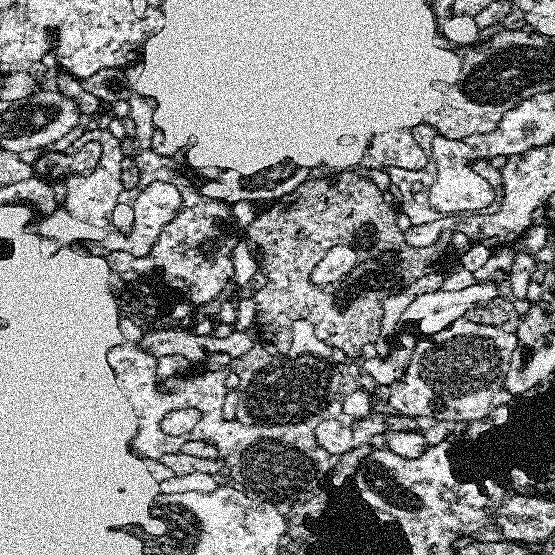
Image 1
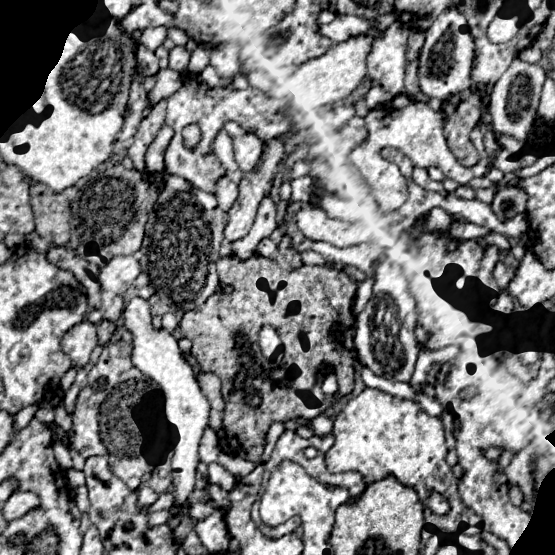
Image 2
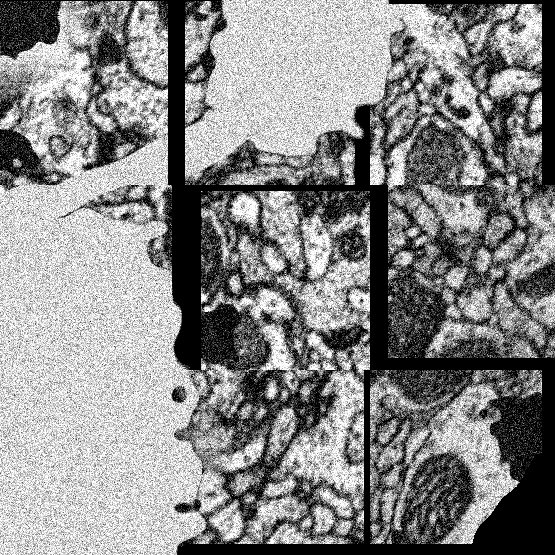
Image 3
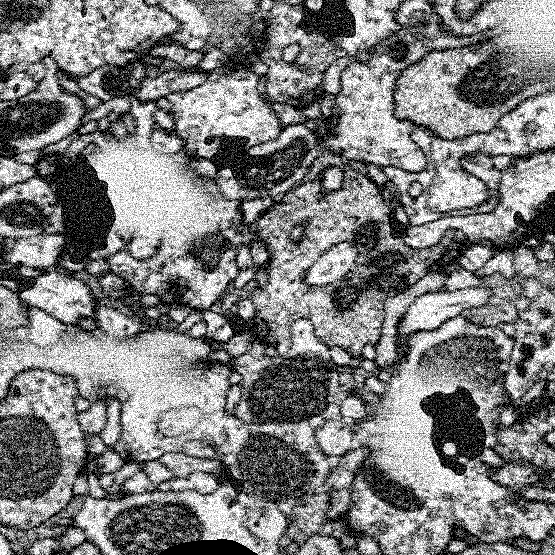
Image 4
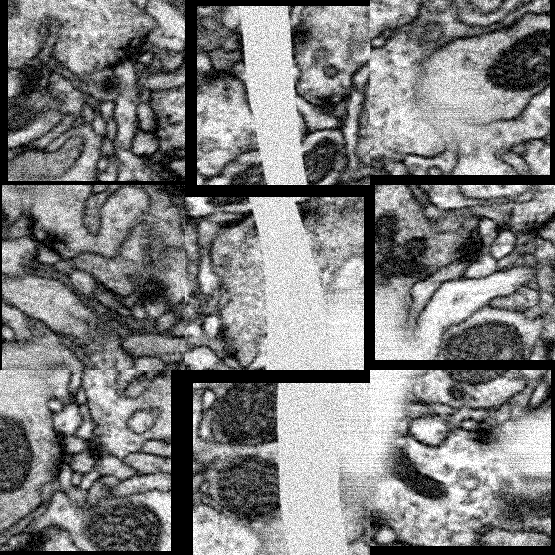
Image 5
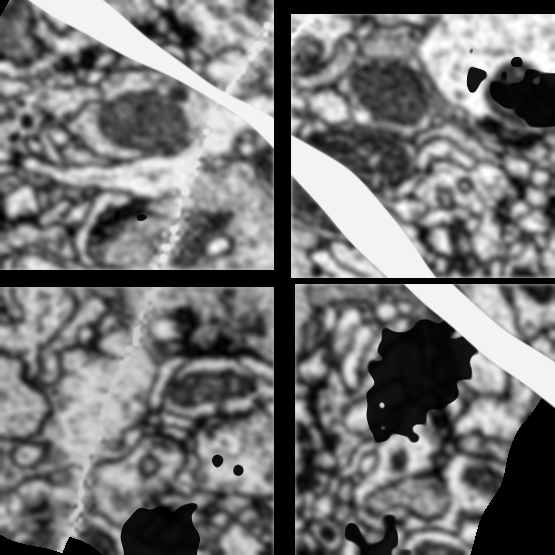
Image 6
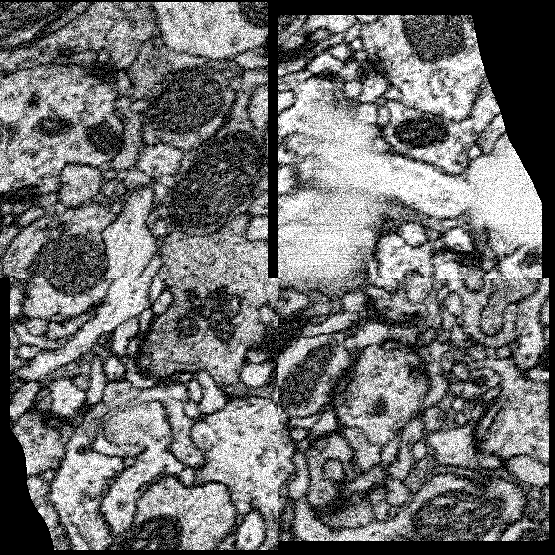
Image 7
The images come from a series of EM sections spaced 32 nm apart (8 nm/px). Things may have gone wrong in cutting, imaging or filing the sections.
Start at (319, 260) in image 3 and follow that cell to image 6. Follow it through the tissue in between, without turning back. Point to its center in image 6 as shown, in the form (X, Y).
(216, 245)

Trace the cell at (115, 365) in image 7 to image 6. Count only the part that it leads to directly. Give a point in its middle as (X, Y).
(73, 217)

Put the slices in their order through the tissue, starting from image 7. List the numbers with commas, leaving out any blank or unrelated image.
7, 6, 2, 5, 1, 4, 3

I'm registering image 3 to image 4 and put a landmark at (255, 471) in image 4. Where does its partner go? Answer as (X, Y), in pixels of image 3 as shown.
(432, 389)

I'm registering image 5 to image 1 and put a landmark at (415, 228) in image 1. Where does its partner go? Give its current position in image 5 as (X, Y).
(441, 215)

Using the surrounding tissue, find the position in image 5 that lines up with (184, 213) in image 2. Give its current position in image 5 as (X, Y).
(227, 415)

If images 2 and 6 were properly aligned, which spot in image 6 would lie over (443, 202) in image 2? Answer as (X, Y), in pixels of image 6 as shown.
(339, 470)

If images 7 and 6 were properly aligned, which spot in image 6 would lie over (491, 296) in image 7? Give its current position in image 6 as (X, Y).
(396, 487)

